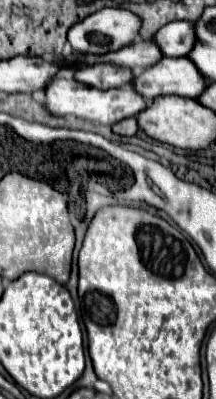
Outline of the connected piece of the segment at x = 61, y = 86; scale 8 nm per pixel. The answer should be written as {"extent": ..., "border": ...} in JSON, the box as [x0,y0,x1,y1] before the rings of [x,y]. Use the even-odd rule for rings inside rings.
{"extent":[46,77,146,125],"border":[[[54,77],[52,83],[46,87],[46,107],[50,109],[52,115],[64,117],[64,115],[74,115],[86,121],[94,121],[94,123],[102,123],[102,125],[114,125],[126,117],[136,117],[138,113],[142,113],[142,109],[146,107],[146,99],[130,85],[126,87],[114,87],[114,89],[94,89],[88,85],[82,85],[76,79],[62,79],[62,77]]]}

